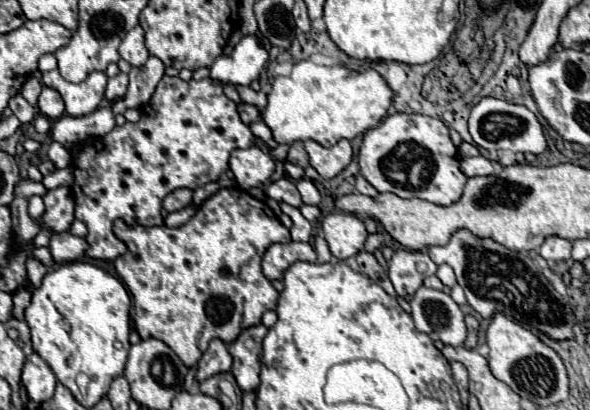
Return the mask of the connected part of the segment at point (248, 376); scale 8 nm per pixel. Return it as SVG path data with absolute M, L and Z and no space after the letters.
M255 325L245 329L237 341L233 341L227 349L233 357L231 373L235 375L235 381L241 389L241 393L255 391L259 385L259 371L261 371L261 343L267 333L265 325Z

